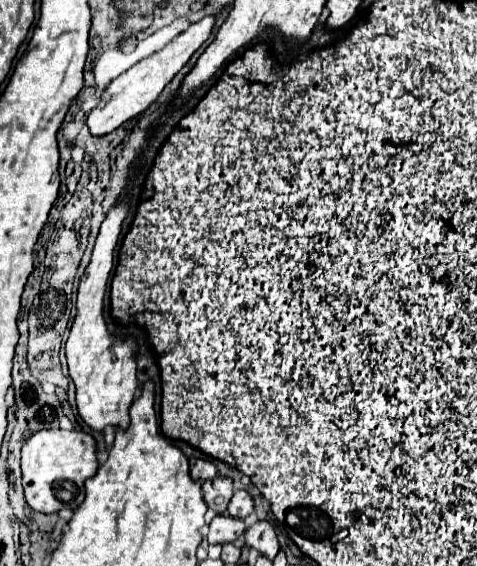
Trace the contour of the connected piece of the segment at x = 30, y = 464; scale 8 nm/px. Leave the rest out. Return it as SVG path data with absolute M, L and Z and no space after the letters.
M40 430L22 446L22 486L32 510L52 514L62 508L80 506L84 482L96 474L96 440L80 430Z

